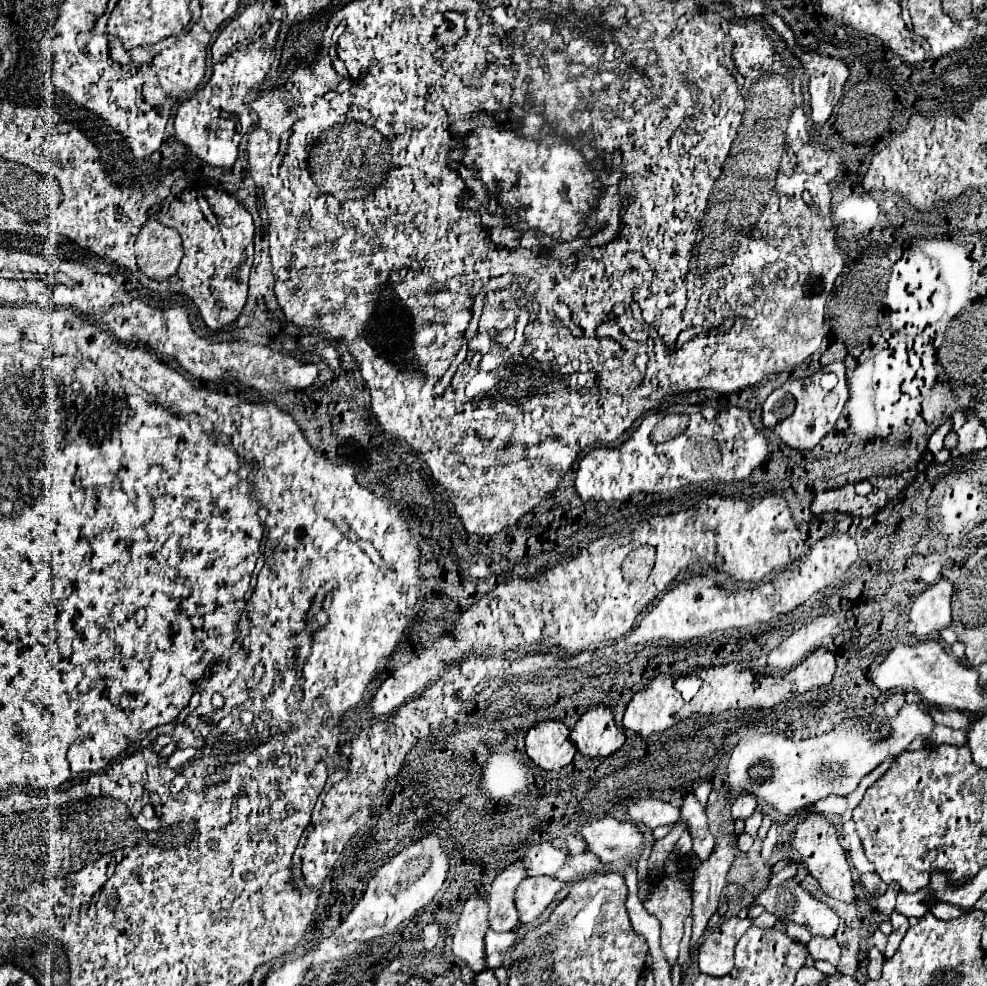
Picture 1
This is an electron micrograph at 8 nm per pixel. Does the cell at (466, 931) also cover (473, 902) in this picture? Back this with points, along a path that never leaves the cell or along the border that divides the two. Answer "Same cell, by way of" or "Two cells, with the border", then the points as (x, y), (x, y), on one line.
Same cell, by way of (469, 919)

